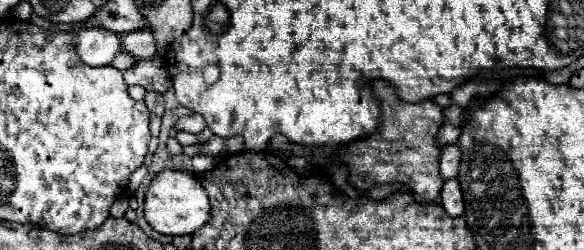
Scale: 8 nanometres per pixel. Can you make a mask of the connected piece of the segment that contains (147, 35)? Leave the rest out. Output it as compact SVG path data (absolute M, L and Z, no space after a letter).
M148 28L124 34L122 36L122 48L124 48L124 52L132 54L134 58L154 58L154 56L158 56L154 36Z

